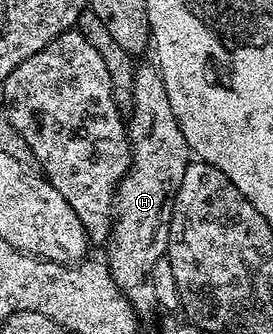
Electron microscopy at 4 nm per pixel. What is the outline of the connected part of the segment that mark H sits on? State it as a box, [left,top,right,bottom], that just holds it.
[107,65,191,316]

